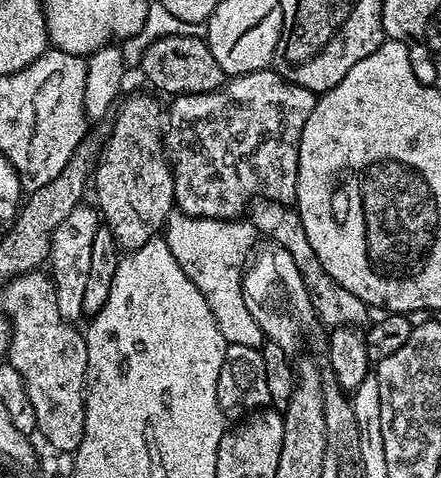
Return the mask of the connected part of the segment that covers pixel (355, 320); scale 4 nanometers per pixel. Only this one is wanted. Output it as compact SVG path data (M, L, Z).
M256 198L249 206L249 221L263 238L267 237L267 240L285 248L285 252L289 252L289 256L293 256L293 264L297 264L301 278L305 280L309 296L313 300L315 315L319 317L320 323L324 327L363 328L368 325L369 308L365 303L357 300L357 296L353 296L353 292L345 292L345 288L341 288L337 284L337 280L333 280L333 276L329 276L329 272L325 272L325 268L321 268L321 260L317 260L317 252L313 252L313 244L309 244L309 236L305 236L305 228L299 219L298 209L281 202L270 202L268 198Z

